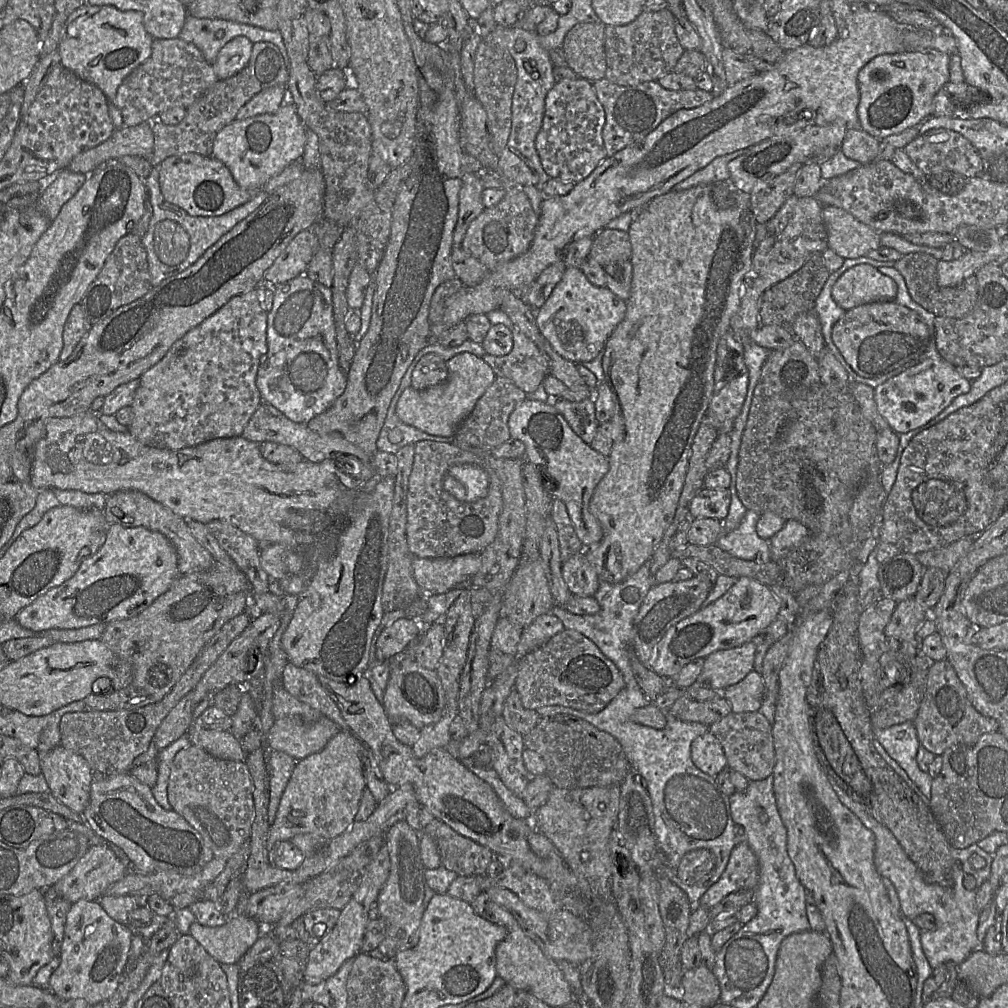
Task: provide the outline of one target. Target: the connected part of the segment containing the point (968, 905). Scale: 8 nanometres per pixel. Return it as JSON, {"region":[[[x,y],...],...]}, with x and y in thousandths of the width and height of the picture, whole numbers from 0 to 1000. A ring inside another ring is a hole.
{"region":[[[822,770],[821,772],[835,798],[846,806],[856,818],[867,827],[867,857],[869,863],[875,871],[882,872],[887,878],[893,894],[894,907],[903,912],[908,912],[915,906],[922,906],[929,912],[928,923],[915,923],[913,927],[915,941],[923,958],[928,961],[938,954],[952,957],[964,944],[972,939],[969,922],[973,903],[968,898],[968,888],[972,879],[981,872],[986,847],[976,844],[969,836],[954,842],[944,840],[945,878],[937,880],[921,876],[886,826],[870,815],[854,798],[847,795],[836,783],[831,781],[827,773]],[[965,847],[970,847],[976,851],[977,859],[975,861],[966,862],[963,859],[961,851]],[[958,868],[964,868],[968,872],[968,880],[965,883],[960,883],[956,879]]]}

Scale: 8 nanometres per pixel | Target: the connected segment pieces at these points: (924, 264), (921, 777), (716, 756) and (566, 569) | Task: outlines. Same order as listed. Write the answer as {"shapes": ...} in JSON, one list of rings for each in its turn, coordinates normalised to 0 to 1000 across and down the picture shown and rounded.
{"shapes":[[[[919,251],[895,253],[887,264],[896,274],[904,296],[928,313],[953,315],[967,304],[970,294],[970,283],[967,273],[959,275],[949,284],[933,285],[930,282],[930,261],[932,258]]],[[[907,715],[887,719],[881,723],[867,724],[867,730],[923,794],[927,773],[911,760],[910,747],[914,738]]],[[[703,724],[687,735],[686,754],[694,765],[707,771],[721,759],[713,734]]],[[[577,545],[558,559],[558,571],[568,590],[576,592],[588,592],[594,582],[594,574],[589,563]]]]}

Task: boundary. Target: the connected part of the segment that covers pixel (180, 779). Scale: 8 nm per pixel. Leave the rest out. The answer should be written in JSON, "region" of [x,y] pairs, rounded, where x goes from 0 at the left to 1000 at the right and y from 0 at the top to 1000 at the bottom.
{"region":[[[189,738],[175,748],[166,786],[171,803],[197,825],[212,850],[226,853],[248,831],[251,783],[243,755],[217,753]]]}

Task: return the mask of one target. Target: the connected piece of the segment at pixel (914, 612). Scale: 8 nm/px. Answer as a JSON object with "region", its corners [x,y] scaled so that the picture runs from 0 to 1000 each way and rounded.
{"region":[[[907,592],[890,598],[877,628],[892,636],[910,637],[910,625],[921,613],[918,604]]]}

